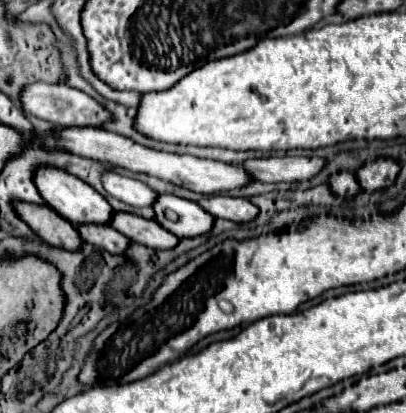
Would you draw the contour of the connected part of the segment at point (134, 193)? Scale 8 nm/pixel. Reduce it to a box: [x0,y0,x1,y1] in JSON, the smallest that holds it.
[103,172,157,208]

